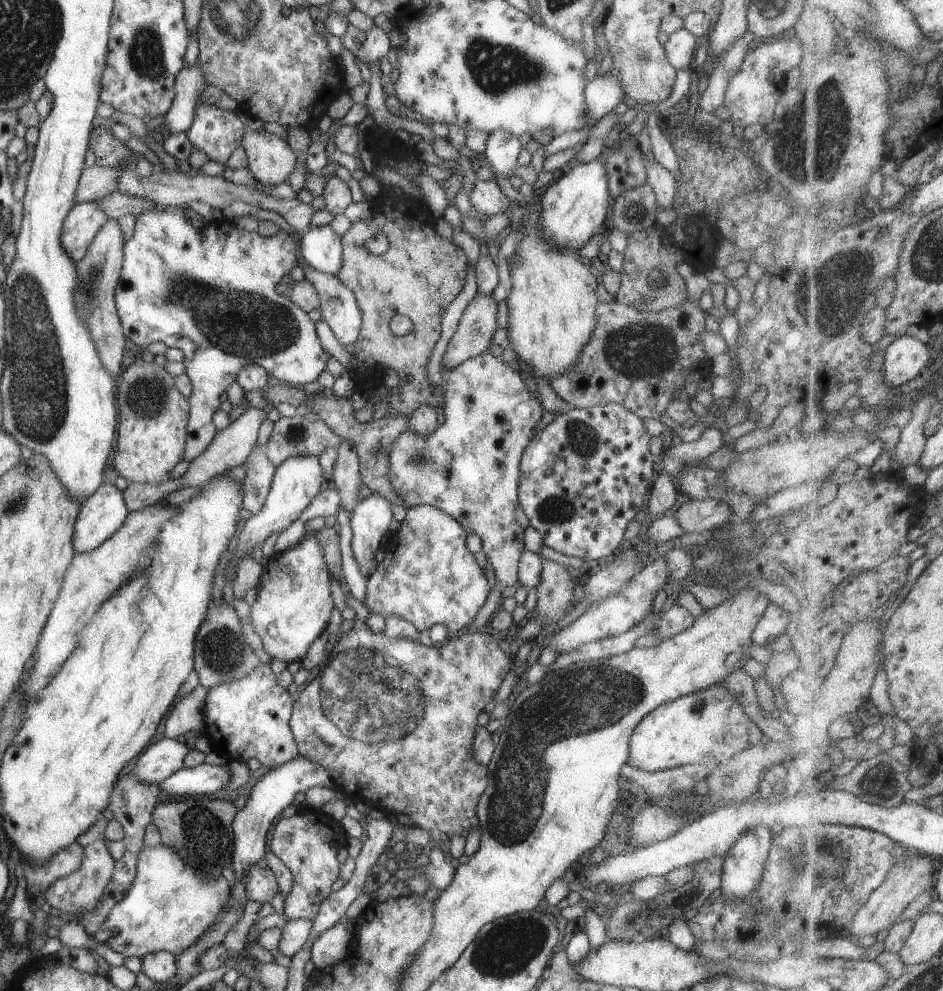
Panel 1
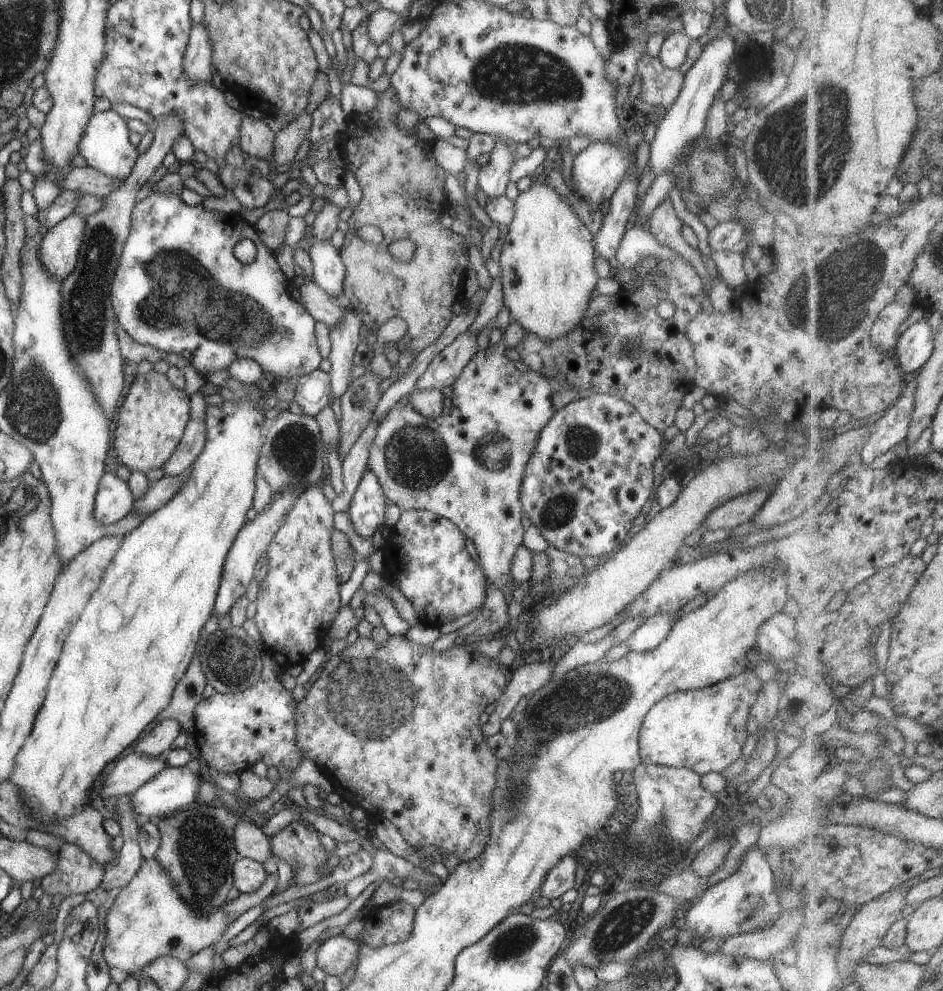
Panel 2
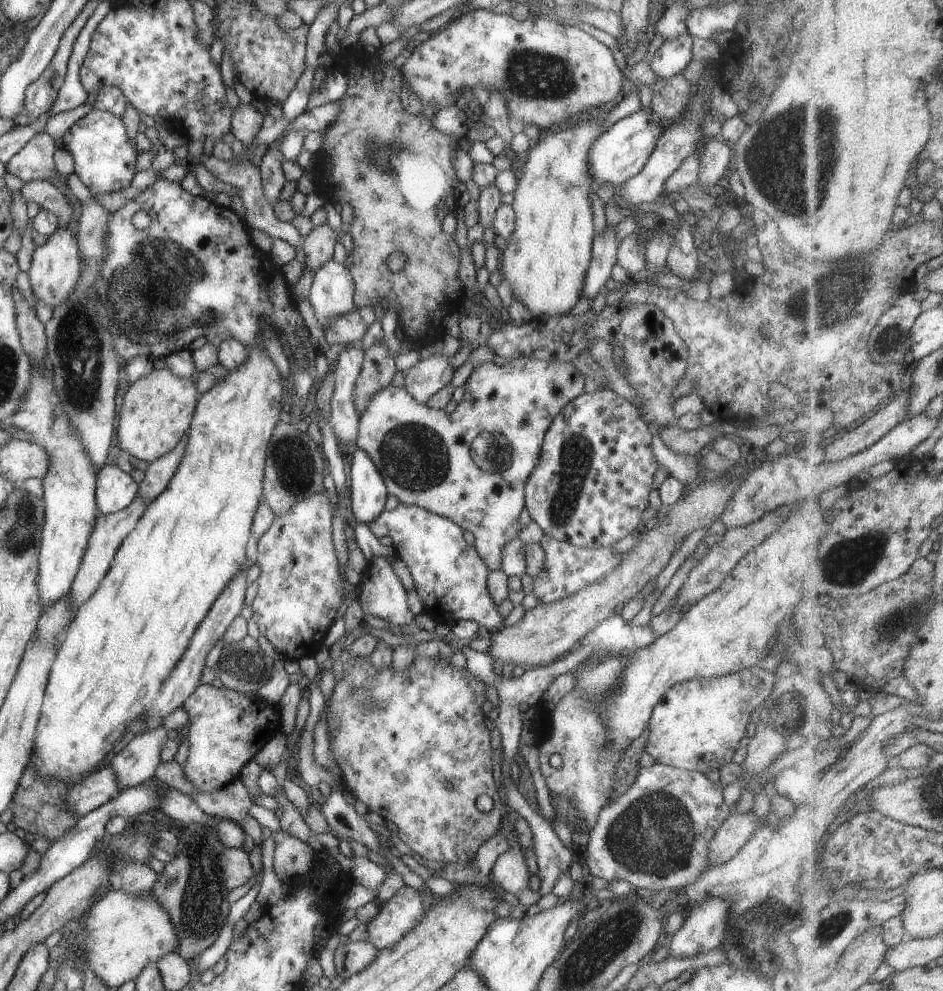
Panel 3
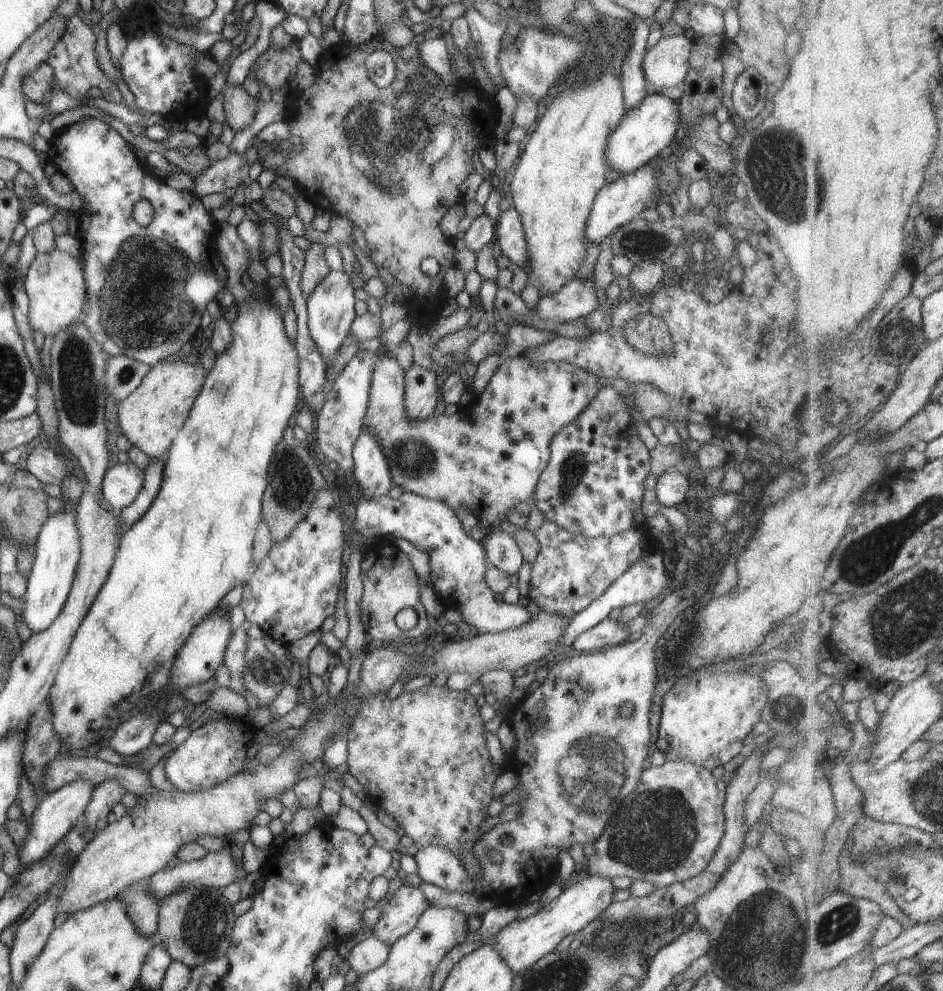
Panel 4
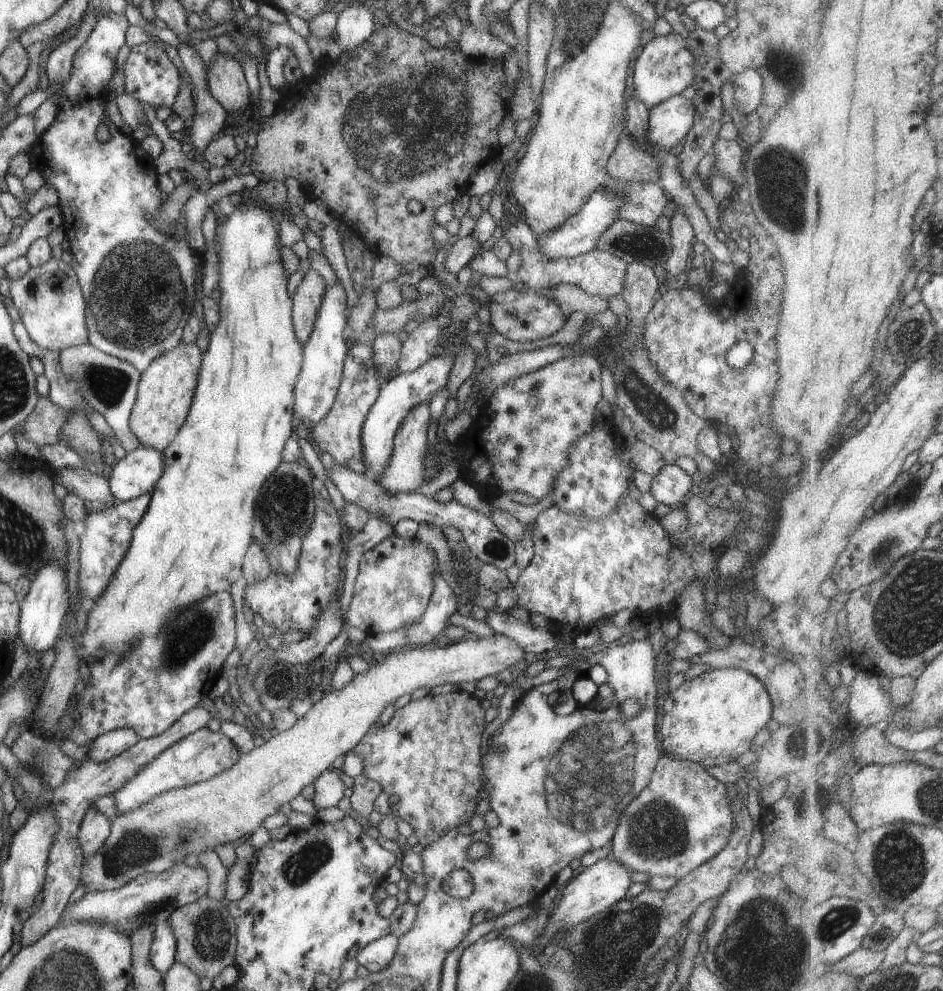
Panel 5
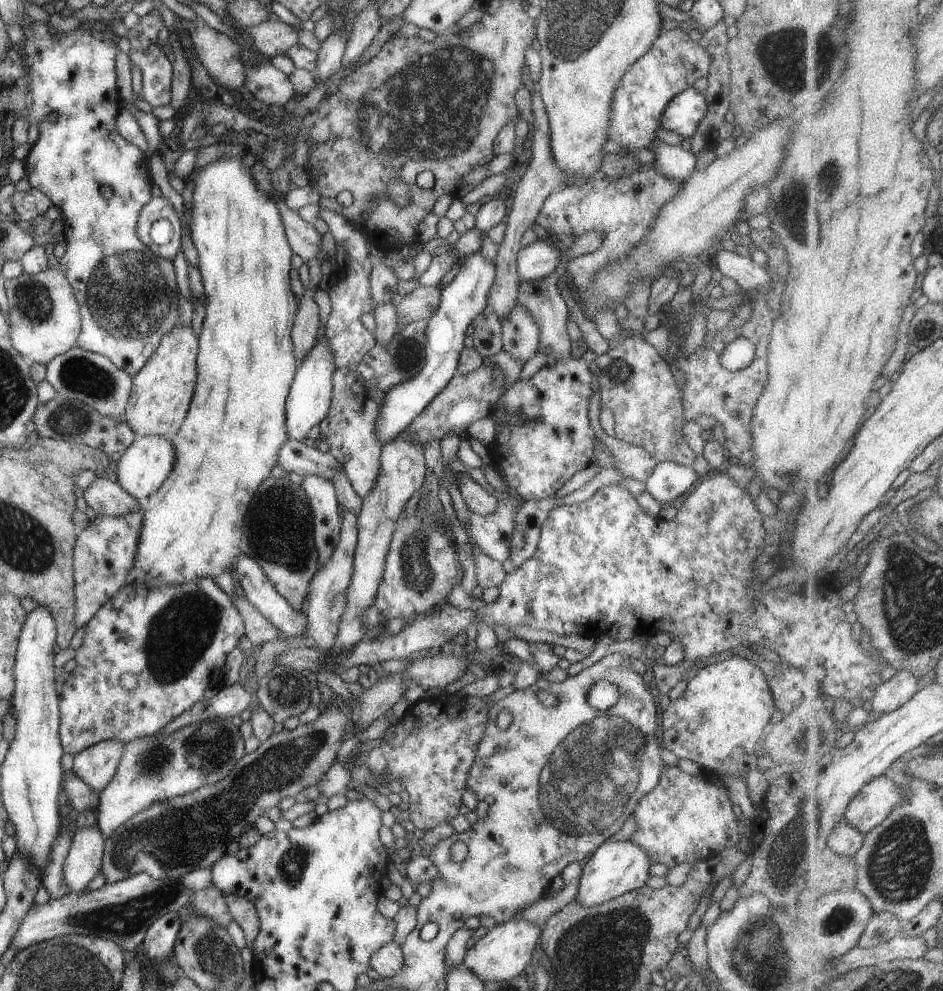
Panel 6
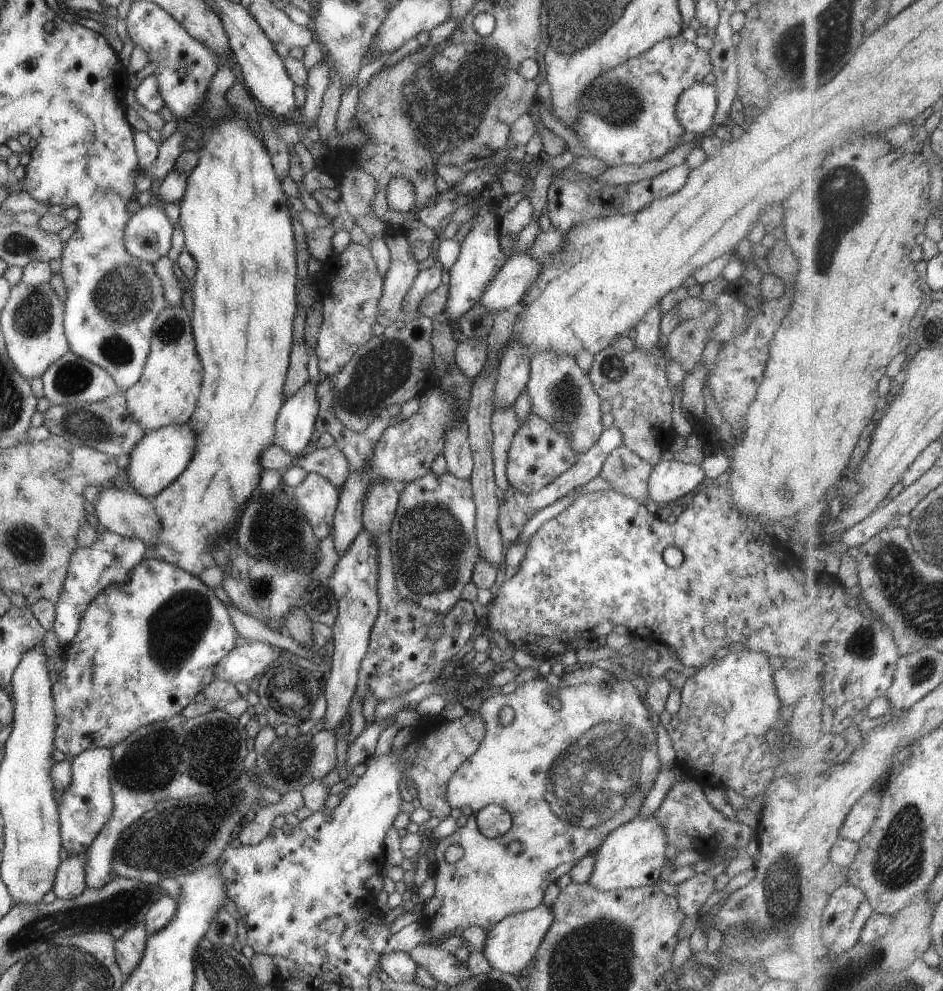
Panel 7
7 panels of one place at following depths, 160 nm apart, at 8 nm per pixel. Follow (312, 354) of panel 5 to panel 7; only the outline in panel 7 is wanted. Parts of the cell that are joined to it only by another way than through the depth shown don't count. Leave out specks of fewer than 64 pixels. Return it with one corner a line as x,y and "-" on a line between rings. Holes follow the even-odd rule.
308,380
283,401
275,419
272,444
296,455
303,450
315,429
318,413
316,386

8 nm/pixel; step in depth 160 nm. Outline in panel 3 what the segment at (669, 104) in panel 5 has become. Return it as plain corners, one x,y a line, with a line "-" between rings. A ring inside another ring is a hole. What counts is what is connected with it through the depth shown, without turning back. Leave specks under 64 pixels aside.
650,105
648,108
637,108
633,114
617,120
615,124
605,129
591,144
587,156
587,174
593,178
594,192
605,182
612,187
619,187
621,182
632,178
645,166
645,162
655,148
659,134
663,132
659,122
652,119
653,116

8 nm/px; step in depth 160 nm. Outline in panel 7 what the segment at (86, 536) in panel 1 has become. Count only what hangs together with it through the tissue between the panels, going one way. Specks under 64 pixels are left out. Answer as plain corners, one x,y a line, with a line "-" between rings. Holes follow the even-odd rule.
188,420
180,425
170,424
145,433
127,454
125,471
131,488
146,499
155,496
181,474
182,468
192,458
193,445
194,434
189,428

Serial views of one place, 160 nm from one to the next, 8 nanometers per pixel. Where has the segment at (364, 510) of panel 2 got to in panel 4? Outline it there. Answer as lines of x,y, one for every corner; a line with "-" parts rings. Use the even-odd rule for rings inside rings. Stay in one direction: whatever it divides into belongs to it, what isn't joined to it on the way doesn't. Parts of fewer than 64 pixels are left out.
361,432
352,448
353,466
350,472
365,499
387,495
394,486
389,476
387,460
381,452
377,438

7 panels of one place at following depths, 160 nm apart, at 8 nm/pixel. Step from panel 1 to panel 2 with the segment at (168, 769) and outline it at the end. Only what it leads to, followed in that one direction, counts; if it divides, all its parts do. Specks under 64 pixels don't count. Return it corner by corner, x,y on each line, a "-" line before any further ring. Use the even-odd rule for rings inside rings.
163,751
155,756
135,752
127,754
105,776
99,796
106,799
117,795
133,794
150,778
153,778
158,772
167,767
167,755
168,751

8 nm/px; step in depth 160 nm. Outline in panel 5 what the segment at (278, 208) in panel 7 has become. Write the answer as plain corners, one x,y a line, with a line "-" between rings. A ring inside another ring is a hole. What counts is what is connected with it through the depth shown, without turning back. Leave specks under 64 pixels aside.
240,202
234,206
231,214
227,214
224,220
217,220
213,242
217,243
215,253
219,264
219,290
221,290
221,300
219,300
219,324
217,328
211,332
209,338
209,346
205,348
205,352
201,354
200,370
197,376
197,383
194,389
193,399
191,400
187,417
173,441
162,451
163,454
163,472
159,479
155,482
155,486
151,491
151,499
147,504
145,514
139,521
139,524
133,528
131,532
131,542
123,556
121,563
117,566
105,592
95,600
94,603
86,608
87,624
83,634
79,638
72,640
72,646
75,648
78,660
83,660
87,664
89,660
93,660
93,656
103,656
105,652
113,650
115,654
123,654
127,650
131,650
133,646
137,646
137,642
145,636
155,636
159,632
161,626
167,624
169,618
175,618
175,614
197,602
207,598
209,594
229,592
231,584
241,577
241,564
249,544
251,544
251,528
253,522
253,502
257,498
257,492
263,484
263,480
267,480
269,472
273,472
273,468
281,463
281,452
286,440
294,437
292,429
295,420
293,416
293,386
299,370
301,369
302,345
295,340
292,328
291,310
292,299
287,295
286,285
288,275
283,270
281,261
282,246
277,243
279,238
279,222
273,213
268,212
264,208
261,209
247,202

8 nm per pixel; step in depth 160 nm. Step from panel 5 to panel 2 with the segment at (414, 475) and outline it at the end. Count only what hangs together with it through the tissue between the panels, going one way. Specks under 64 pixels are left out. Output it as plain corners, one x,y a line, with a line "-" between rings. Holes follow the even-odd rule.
463,331
445,348
442,348
427,365
413,389
442,389
452,386
461,369
476,353
476,336

